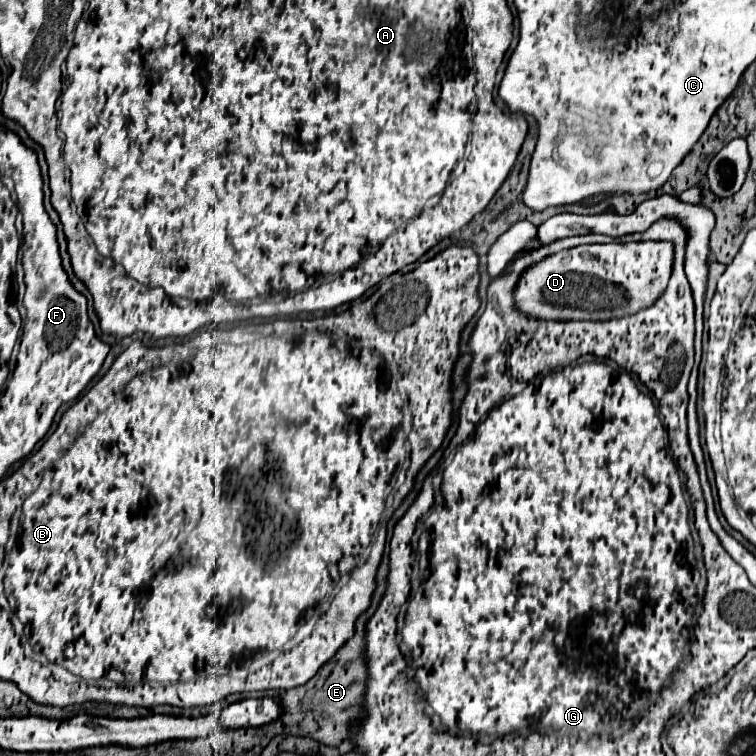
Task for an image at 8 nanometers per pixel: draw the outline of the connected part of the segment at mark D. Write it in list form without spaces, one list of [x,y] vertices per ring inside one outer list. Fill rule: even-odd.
[[[669,242],[587,244],[563,250],[531,266],[515,290],[515,306],[527,316],[545,320],[611,320],[651,306],[665,290],[673,264]],[[599,284],[613,284],[621,292],[603,292]]]

